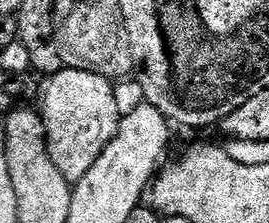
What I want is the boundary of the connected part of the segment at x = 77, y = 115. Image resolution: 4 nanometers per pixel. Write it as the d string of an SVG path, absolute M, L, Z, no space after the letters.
M66 66L63 71L50 76L41 106L52 162L71 185L80 182L95 165L117 133L122 119L114 82L84 67L74 66Z

